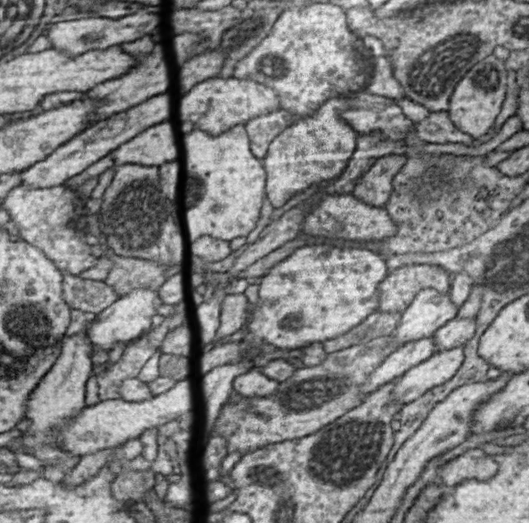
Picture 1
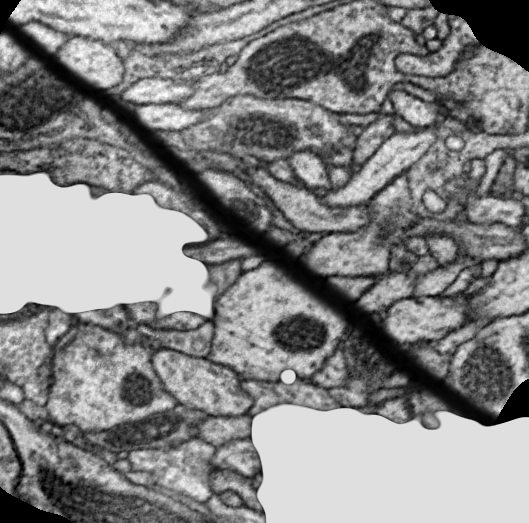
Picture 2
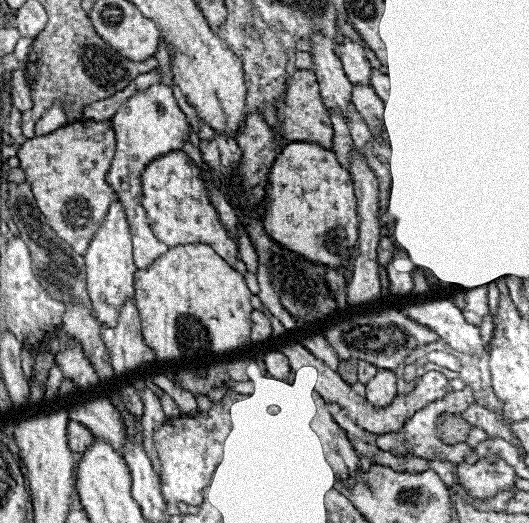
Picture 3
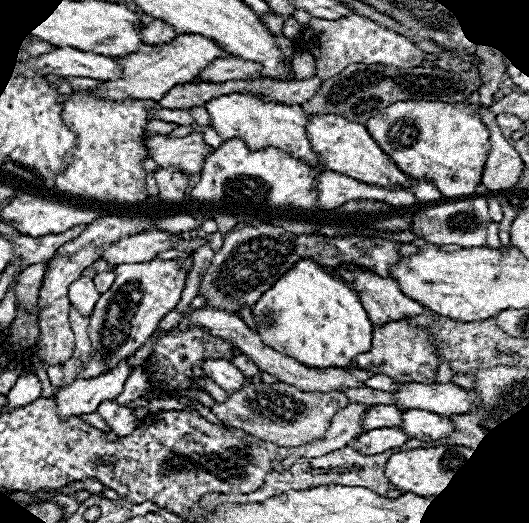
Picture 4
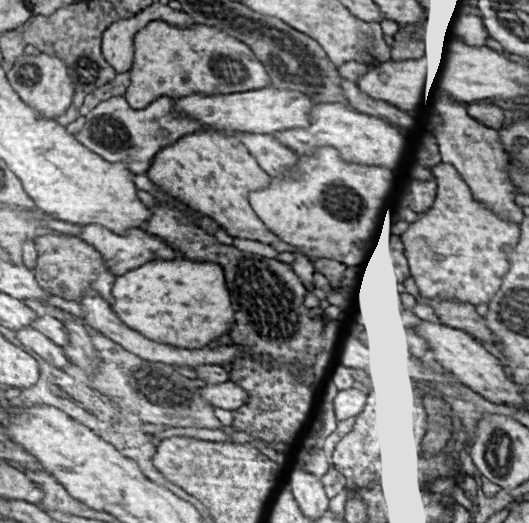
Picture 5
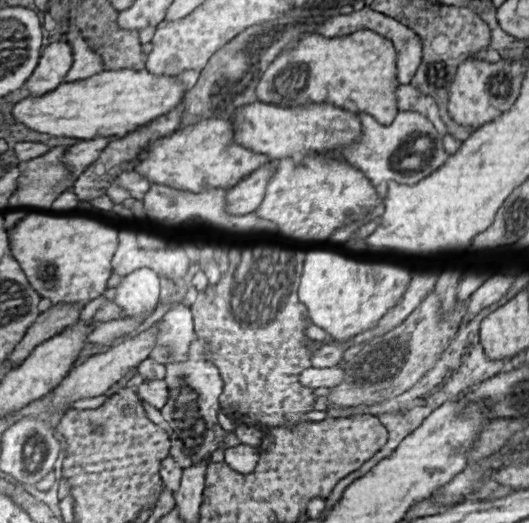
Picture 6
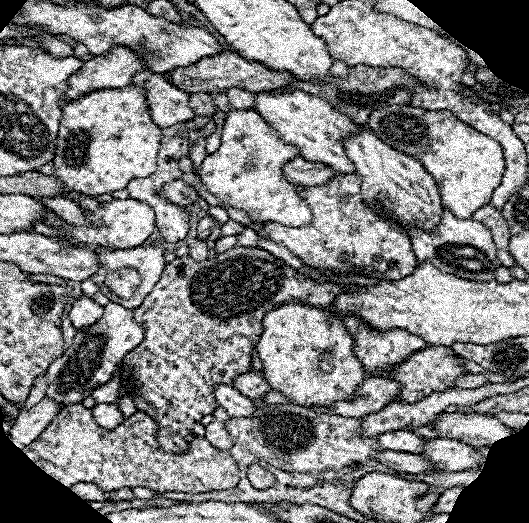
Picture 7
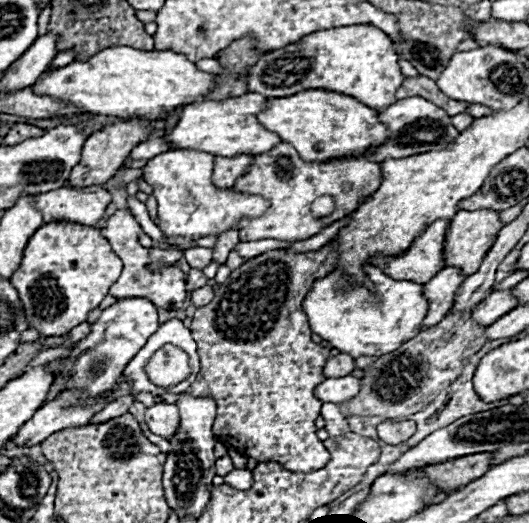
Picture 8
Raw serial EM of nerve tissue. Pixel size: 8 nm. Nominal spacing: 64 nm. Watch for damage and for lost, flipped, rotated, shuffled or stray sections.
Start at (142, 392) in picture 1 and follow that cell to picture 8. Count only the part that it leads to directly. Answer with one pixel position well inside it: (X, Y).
(163, 419)

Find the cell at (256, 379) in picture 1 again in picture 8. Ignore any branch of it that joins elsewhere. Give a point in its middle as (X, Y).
(338, 391)

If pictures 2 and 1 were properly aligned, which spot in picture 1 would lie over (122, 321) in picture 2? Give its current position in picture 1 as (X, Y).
(332, 112)

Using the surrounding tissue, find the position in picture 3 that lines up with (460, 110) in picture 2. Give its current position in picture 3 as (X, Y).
(500, 354)

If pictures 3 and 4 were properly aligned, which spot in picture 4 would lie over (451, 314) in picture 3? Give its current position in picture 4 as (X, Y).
(113, 390)

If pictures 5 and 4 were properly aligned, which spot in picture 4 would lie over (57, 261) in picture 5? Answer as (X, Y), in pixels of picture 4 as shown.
(425, 355)

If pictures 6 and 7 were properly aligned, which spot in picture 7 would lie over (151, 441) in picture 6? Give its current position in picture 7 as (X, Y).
(48, 345)

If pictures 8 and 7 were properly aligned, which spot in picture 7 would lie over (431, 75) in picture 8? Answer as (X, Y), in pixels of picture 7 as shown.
(512, 223)

